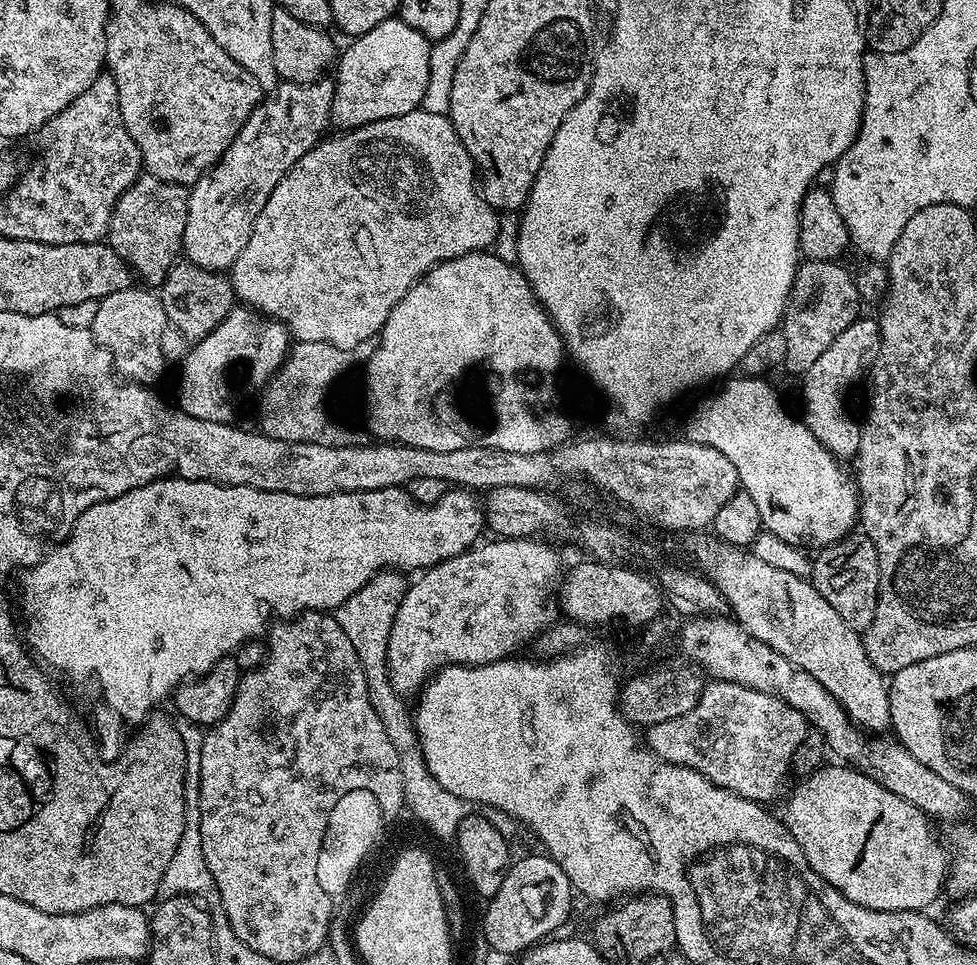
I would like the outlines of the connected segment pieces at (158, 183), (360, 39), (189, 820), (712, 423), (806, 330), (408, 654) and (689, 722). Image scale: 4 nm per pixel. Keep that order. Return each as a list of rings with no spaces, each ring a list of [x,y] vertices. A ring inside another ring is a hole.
[[[141,174],[121,194],[114,206],[106,243],[123,258],[139,279],[141,276],[145,280],[145,285],[163,284],[166,274],[181,255],[186,234],[188,193],[189,189],[183,184]]]
[[[399,18],[384,20],[374,30],[366,30],[366,34],[355,37],[348,49],[341,51],[335,65],[334,102],[332,103],[331,123],[340,130],[361,128],[370,122],[378,122],[382,118],[398,118],[417,111],[423,105],[426,94],[426,82],[430,79],[430,50],[432,44],[414,26],[406,26]]]
[[[181,716],[175,717],[178,738],[182,738],[182,746],[186,750],[186,774],[184,775],[184,829],[178,842],[178,850],[174,850],[174,858],[170,858],[170,866],[166,866],[166,874],[162,874],[159,895],[187,896],[195,894],[212,896],[216,891],[216,883],[206,866],[206,854],[202,854],[202,834],[200,833],[200,742],[202,729],[199,724],[190,722]]]
[[[736,374],[719,385],[720,392],[708,396],[692,412],[684,424],[683,439],[698,442],[726,454],[738,470],[740,488],[758,506],[763,531],[782,538],[782,542],[805,550],[821,550],[838,542],[857,527],[860,515],[860,494],[855,479],[844,473],[839,459],[825,448],[810,430],[806,430],[803,419],[791,416],[784,409],[780,396],[768,385],[767,379],[759,376]]]
[[[804,260],[794,274],[788,305],[784,308],[782,331],[786,336],[786,364],[788,368],[792,367],[796,374],[802,374],[807,368],[814,366],[814,361],[828,349],[830,342],[834,342],[834,338],[838,338],[838,334],[842,334],[842,330],[846,330],[846,326],[853,324],[861,315],[860,291],[853,273],[848,273],[842,265],[843,263],[830,260]]]
[[[492,538],[489,544],[477,543],[468,548],[462,554],[454,558],[444,560],[433,568],[421,571],[416,581],[412,580],[407,585],[407,592],[398,606],[397,614],[394,616],[393,626],[389,632],[388,644],[388,674],[389,682],[399,694],[419,693],[425,683],[432,679],[434,673],[447,668],[450,664],[466,664],[475,666],[477,664],[489,664],[495,660],[503,660],[511,657],[515,648],[520,648],[524,643],[533,641],[545,628],[557,623],[558,620],[558,593],[562,583],[562,571],[560,572],[560,556],[548,544],[543,544],[540,538]]]
[[[712,680],[705,683],[698,702],[690,706],[686,714],[678,714],[678,718],[666,718],[666,722],[658,722],[653,728],[647,729],[646,744],[666,762],[684,764],[692,770],[698,770],[698,774],[710,778],[710,782],[729,788],[742,798],[769,802],[775,798],[784,775],[789,775],[792,755],[809,727],[808,721],[798,714],[798,710],[794,710],[794,706],[784,704],[770,694],[762,694],[729,680]]]

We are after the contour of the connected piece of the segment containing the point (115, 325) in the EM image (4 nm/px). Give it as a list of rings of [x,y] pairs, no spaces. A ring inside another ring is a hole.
[[[131,286],[120,289],[101,300],[90,331],[92,337],[112,355],[116,371],[121,376],[138,384],[152,386],[155,380],[167,374],[168,367],[175,360],[176,363],[183,361],[186,341],[166,318],[159,295],[155,291],[140,288]]]

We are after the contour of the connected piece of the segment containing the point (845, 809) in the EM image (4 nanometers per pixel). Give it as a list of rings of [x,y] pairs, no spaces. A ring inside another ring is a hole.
[[[840,762],[825,763],[805,775],[792,792],[782,819],[790,834],[798,842],[806,862],[830,886],[834,886],[850,902],[870,910],[883,912],[922,912],[931,909],[946,884],[950,856],[946,844],[936,837],[933,821],[918,806],[898,798],[886,786],[858,768]]]

